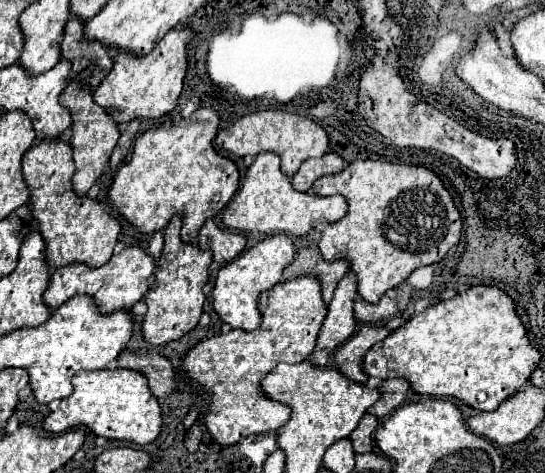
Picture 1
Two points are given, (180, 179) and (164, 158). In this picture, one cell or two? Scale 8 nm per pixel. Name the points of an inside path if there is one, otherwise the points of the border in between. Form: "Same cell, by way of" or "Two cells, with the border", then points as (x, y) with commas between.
Same cell, by way of (176, 167)

